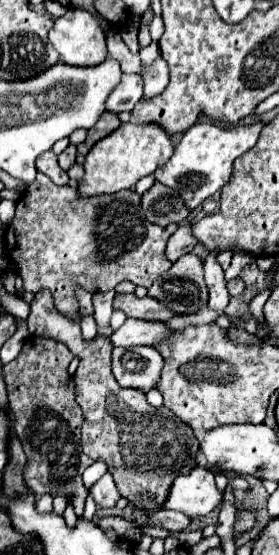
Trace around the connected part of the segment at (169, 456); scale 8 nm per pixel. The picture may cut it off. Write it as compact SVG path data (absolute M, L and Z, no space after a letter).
M41 290L31 302L29 314L29 334L51 336L67 344L67 348L81 360L73 376L77 402L83 408L85 424L81 428L83 452L93 460L103 460L117 484L123 498L129 500L133 508L149 514L163 508L171 484L179 474L189 474L197 462L197 438L193 430L183 424L167 408L153 408L145 392L137 388L121 388L111 376L111 344L107 338L97 336L93 340L83 340L77 322L59 314L53 306L51 292Z

